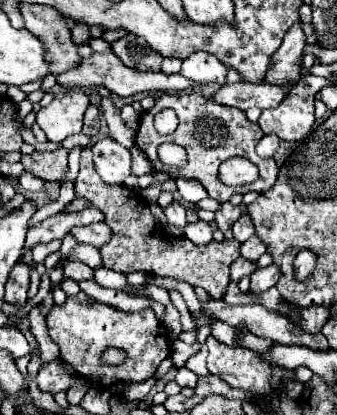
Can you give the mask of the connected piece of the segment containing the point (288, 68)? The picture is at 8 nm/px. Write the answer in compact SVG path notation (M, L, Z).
M297 21L293 25L281 47L275 51L269 71L265 75L265 83L279 83L287 85L299 79L299 65L301 65L301 53L305 47L305 31L303 31L303 21Z

